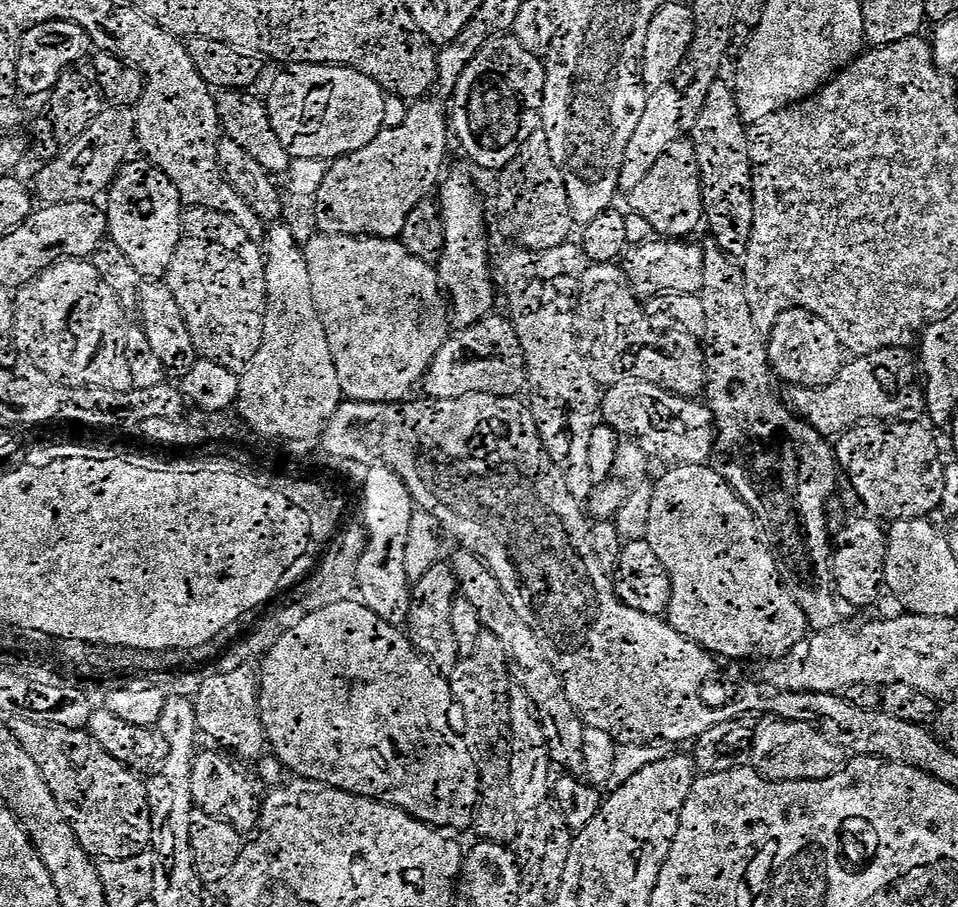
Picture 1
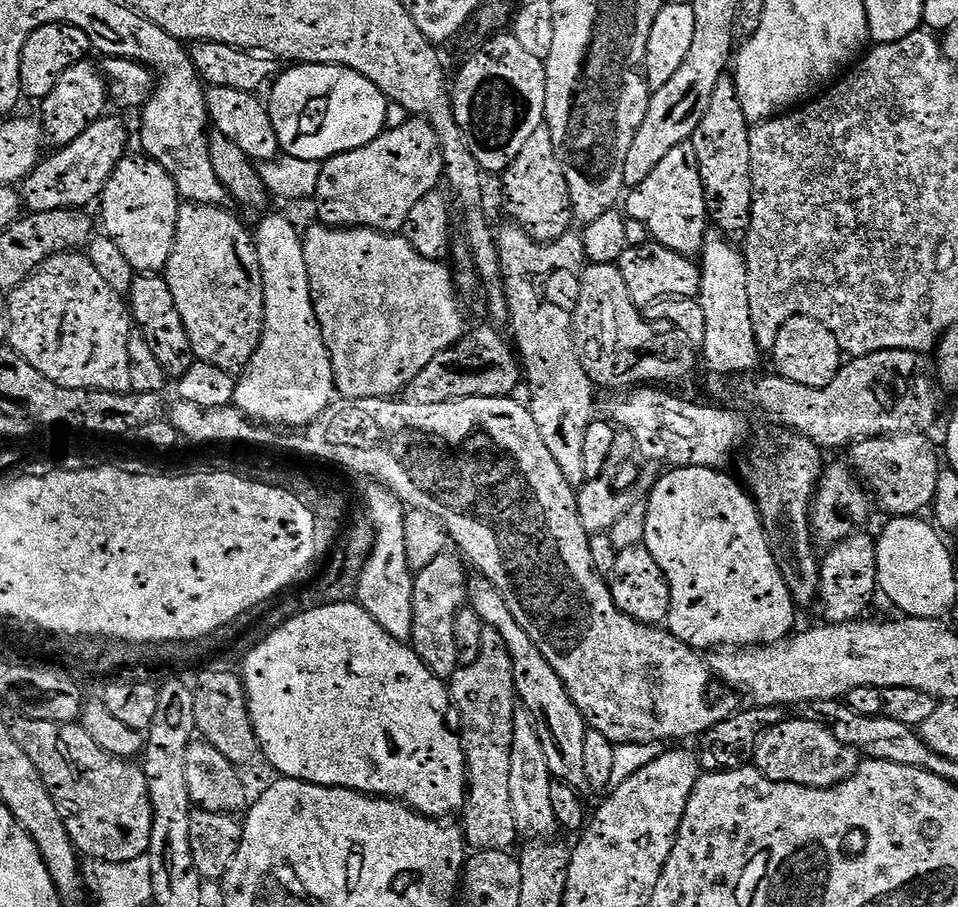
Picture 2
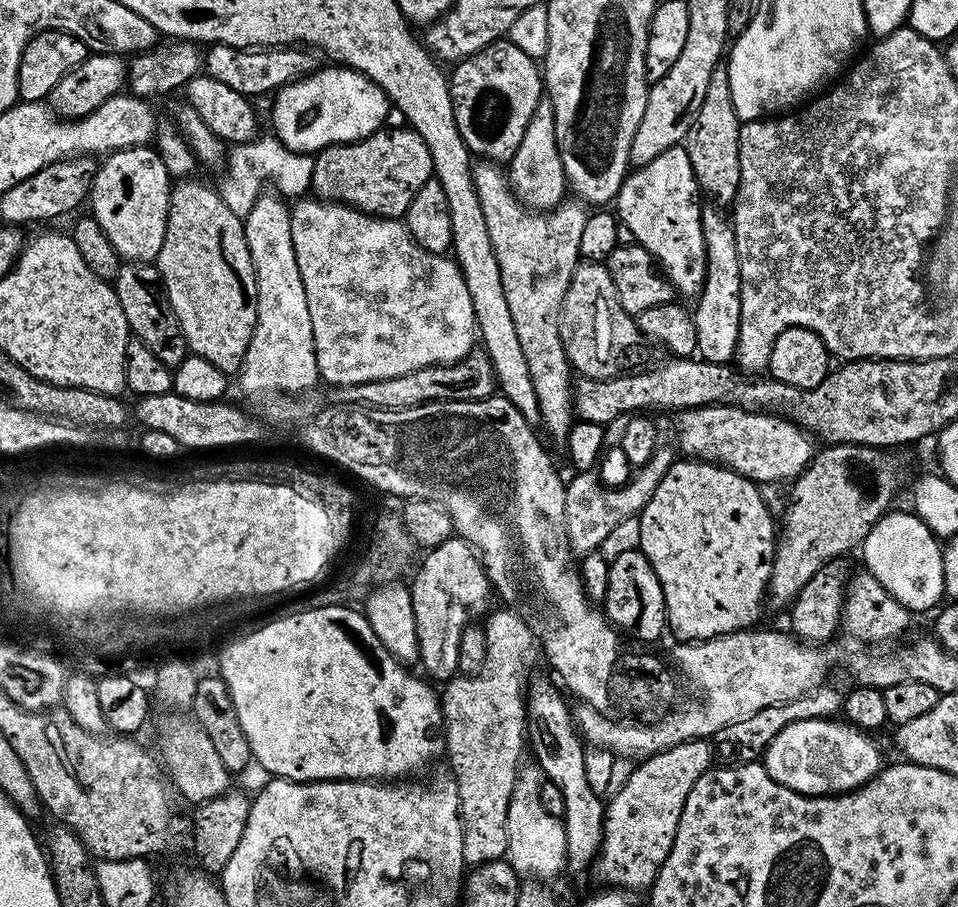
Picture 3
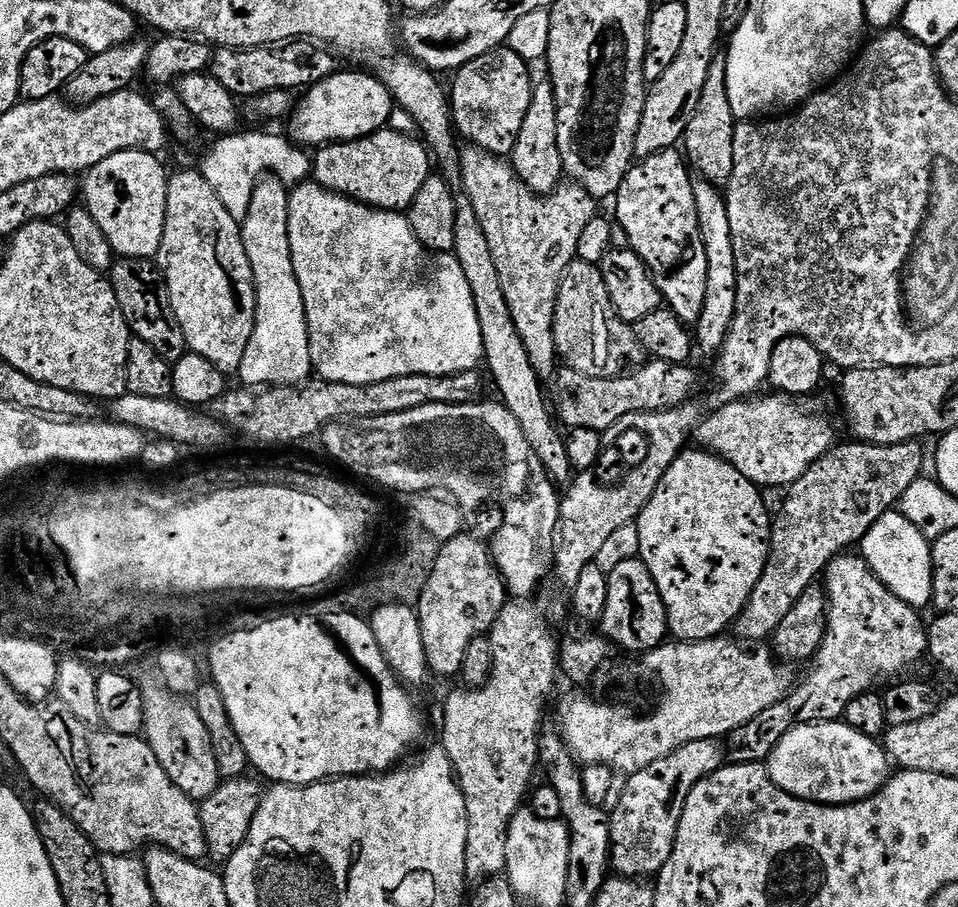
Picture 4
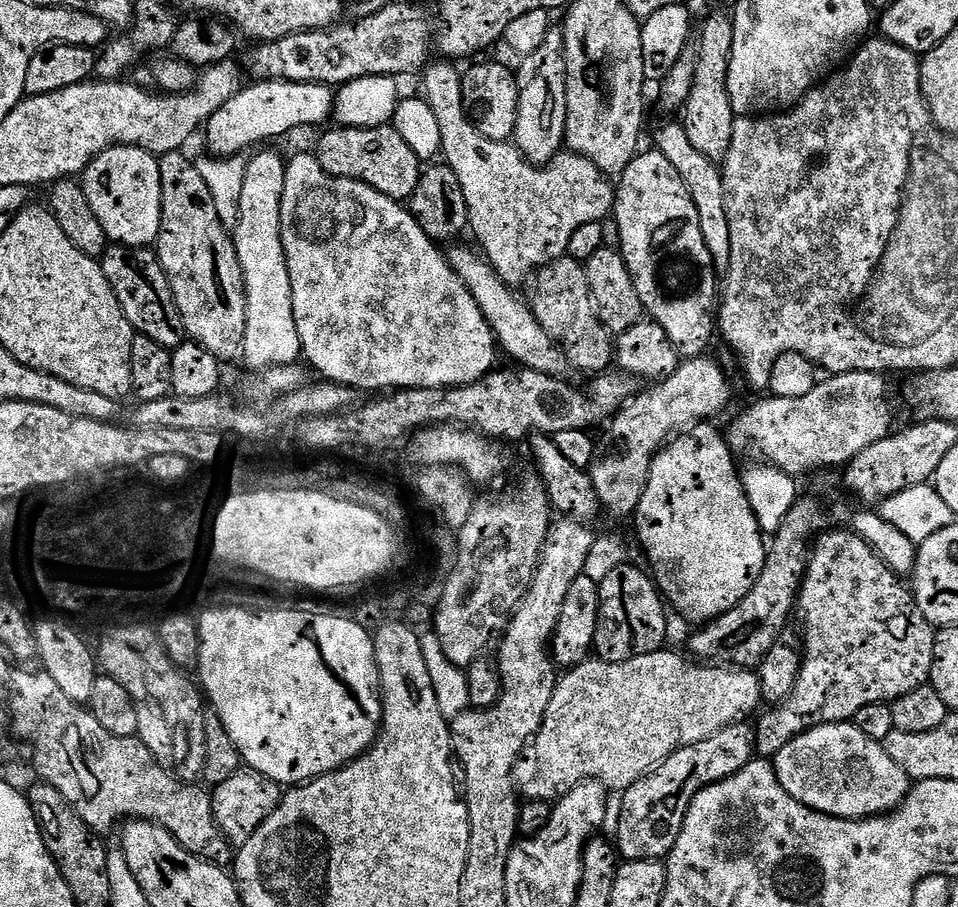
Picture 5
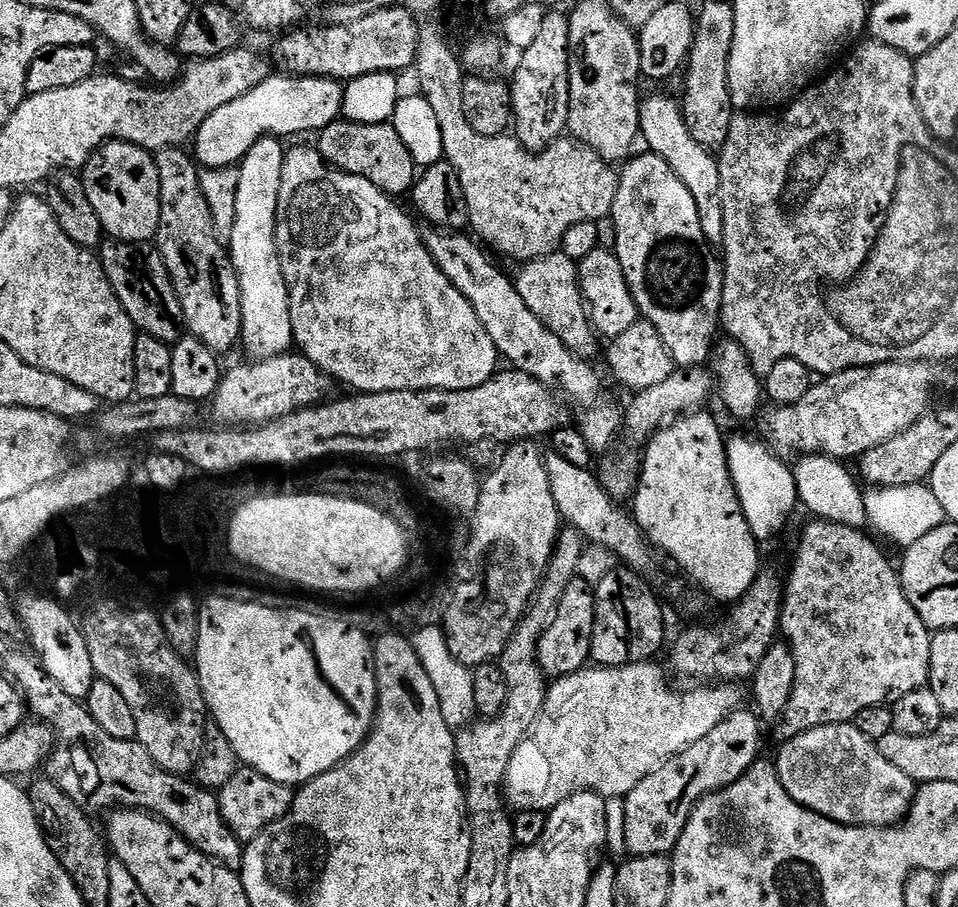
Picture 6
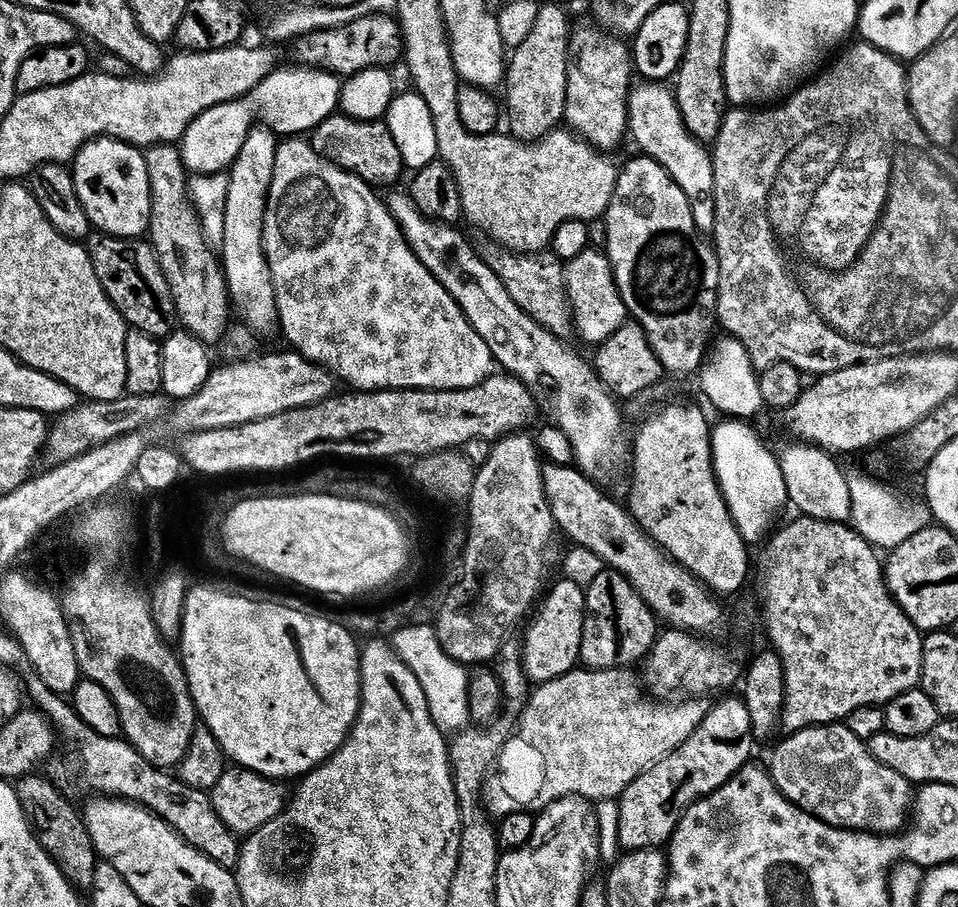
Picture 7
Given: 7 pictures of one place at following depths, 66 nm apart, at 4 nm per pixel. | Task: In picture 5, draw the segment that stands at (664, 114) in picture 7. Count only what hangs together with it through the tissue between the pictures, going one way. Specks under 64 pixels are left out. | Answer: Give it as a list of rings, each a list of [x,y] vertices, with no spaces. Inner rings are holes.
[[[679,123],[666,127],[660,134],[658,150],[678,170],[694,206],[698,210],[698,226],[702,226],[702,238],[716,263],[717,273],[727,273],[730,266],[730,222],[726,218],[726,194],[721,169],[710,158],[698,154],[690,143],[686,130]]]

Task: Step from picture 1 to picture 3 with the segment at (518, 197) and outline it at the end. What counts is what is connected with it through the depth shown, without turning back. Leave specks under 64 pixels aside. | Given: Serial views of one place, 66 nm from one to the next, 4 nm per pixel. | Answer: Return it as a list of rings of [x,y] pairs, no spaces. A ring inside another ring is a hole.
[[[547,98],[540,101],[538,110],[534,110],[530,130],[526,130],[518,154],[510,161],[510,179],[516,195],[533,210],[555,210],[565,203],[567,196],[564,195],[569,195],[568,175],[562,166],[556,133],[556,107]]]

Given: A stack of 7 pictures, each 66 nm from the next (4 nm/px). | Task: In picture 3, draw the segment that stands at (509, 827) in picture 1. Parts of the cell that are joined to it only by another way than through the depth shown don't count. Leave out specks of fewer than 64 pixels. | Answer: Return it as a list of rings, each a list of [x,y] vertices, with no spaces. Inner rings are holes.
[[[504,610],[508,612],[493,611],[486,620],[488,634],[488,661],[484,671],[479,676],[457,675],[456,679],[447,681],[445,692],[442,692],[442,707],[444,710],[444,723],[446,725],[446,750],[451,756],[452,768],[456,771],[454,783],[457,792],[460,793],[460,811],[464,817],[464,863],[469,869],[481,868],[484,864],[492,864],[495,860],[504,860],[508,855],[508,815],[512,805],[512,795],[516,790],[516,784],[520,780],[522,765],[525,763],[524,751],[528,748],[528,728],[530,729],[530,709],[526,699],[528,688],[528,671],[536,664],[536,652],[538,656],[538,637],[532,631],[532,625],[524,619],[516,610]]]

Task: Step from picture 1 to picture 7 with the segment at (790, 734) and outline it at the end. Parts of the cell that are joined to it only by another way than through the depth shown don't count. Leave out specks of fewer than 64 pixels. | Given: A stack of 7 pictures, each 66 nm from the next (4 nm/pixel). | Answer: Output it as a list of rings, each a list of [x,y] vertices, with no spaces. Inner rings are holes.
[[[843,723],[830,724],[818,728],[807,728],[801,732],[791,733],[791,735],[784,739],[788,740],[782,741],[777,746],[776,757],[773,758],[772,764],[770,763],[772,781],[782,790],[785,798],[790,802],[794,802],[803,812],[809,812],[811,816],[816,816],[822,822],[832,824],[836,828],[851,828],[854,832],[870,832],[873,834],[896,834],[909,823],[910,809],[914,804],[913,785],[909,784],[906,778],[902,778],[902,774],[894,774],[894,770],[890,770],[890,766],[882,766],[882,762],[878,762],[878,758],[874,758],[874,754],[868,749],[867,743],[859,740]]]

